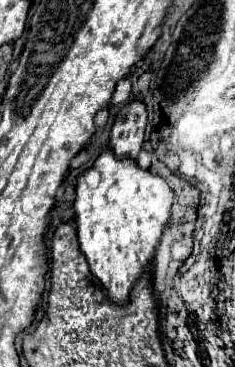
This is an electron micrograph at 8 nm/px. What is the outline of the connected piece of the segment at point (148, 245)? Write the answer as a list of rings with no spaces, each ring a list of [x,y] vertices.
[[[104,150],[92,166],[77,177],[76,222],[80,252],[86,256],[90,272],[102,282],[106,296],[114,304],[126,304],[134,282],[148,272],[160,236],[172,212],[170,186],[150,170],[142,170],[132,160],[116,160]]]

